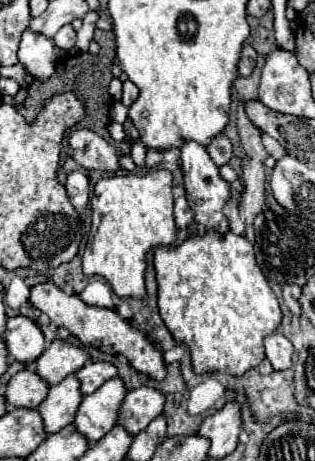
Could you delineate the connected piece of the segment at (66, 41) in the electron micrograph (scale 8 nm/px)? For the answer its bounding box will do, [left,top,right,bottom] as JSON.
[53,25,75,53]

